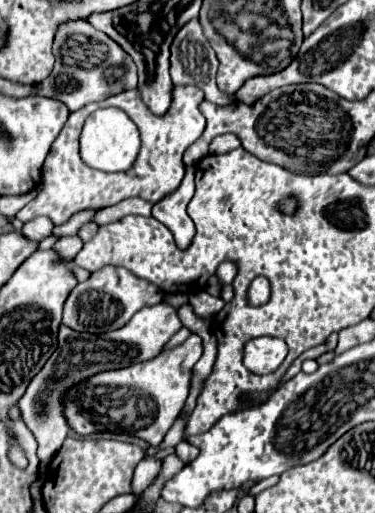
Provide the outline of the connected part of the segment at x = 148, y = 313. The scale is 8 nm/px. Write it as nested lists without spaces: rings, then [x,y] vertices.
[[[157,304],[143,308],[137,312],[123,328],[105,332],[105,334],[85,334],[85,332],[73,332],[69,326],[61,324],[59,334],[57,334],[57,350],[51,354],[47,364],[41,368],[41,372],[31,380],[27,392],[19,400],[19,408],[23,414],[23,420],[27,428],[33,432],[39,450],[37,456],[43,464],[51,462],[51,458],[59,452],[61,444],[69,436],[69,426],[63,418],[63,408],[61,408],[61,396],[65,388],[71,388],[73,384],[87,380],[89,376],[103,372],[103,370],[115,370],[115,368],[125,368],[137,362],[147,362],[155,358],[167,340],[179,332],[183,324],[177,318],[177,310],[169,304]]]

